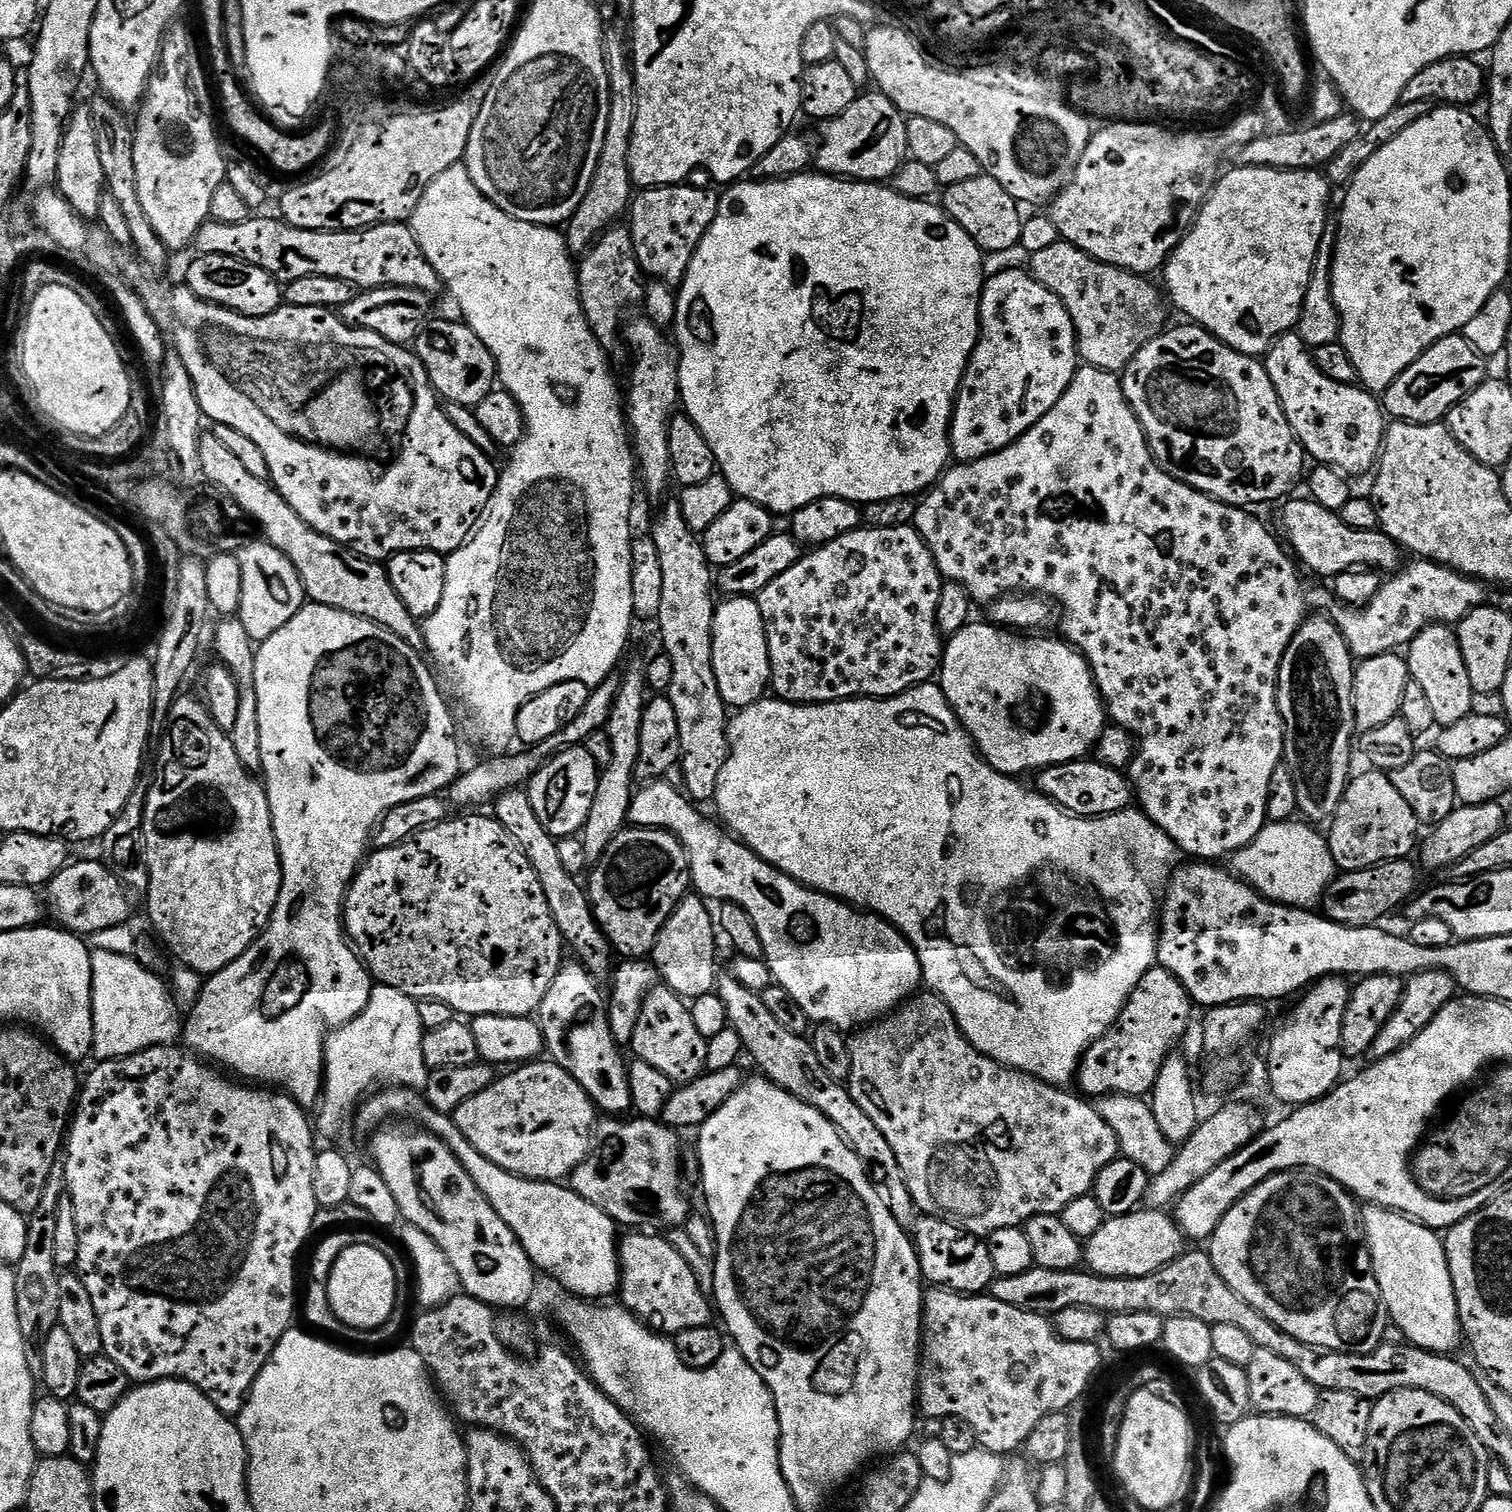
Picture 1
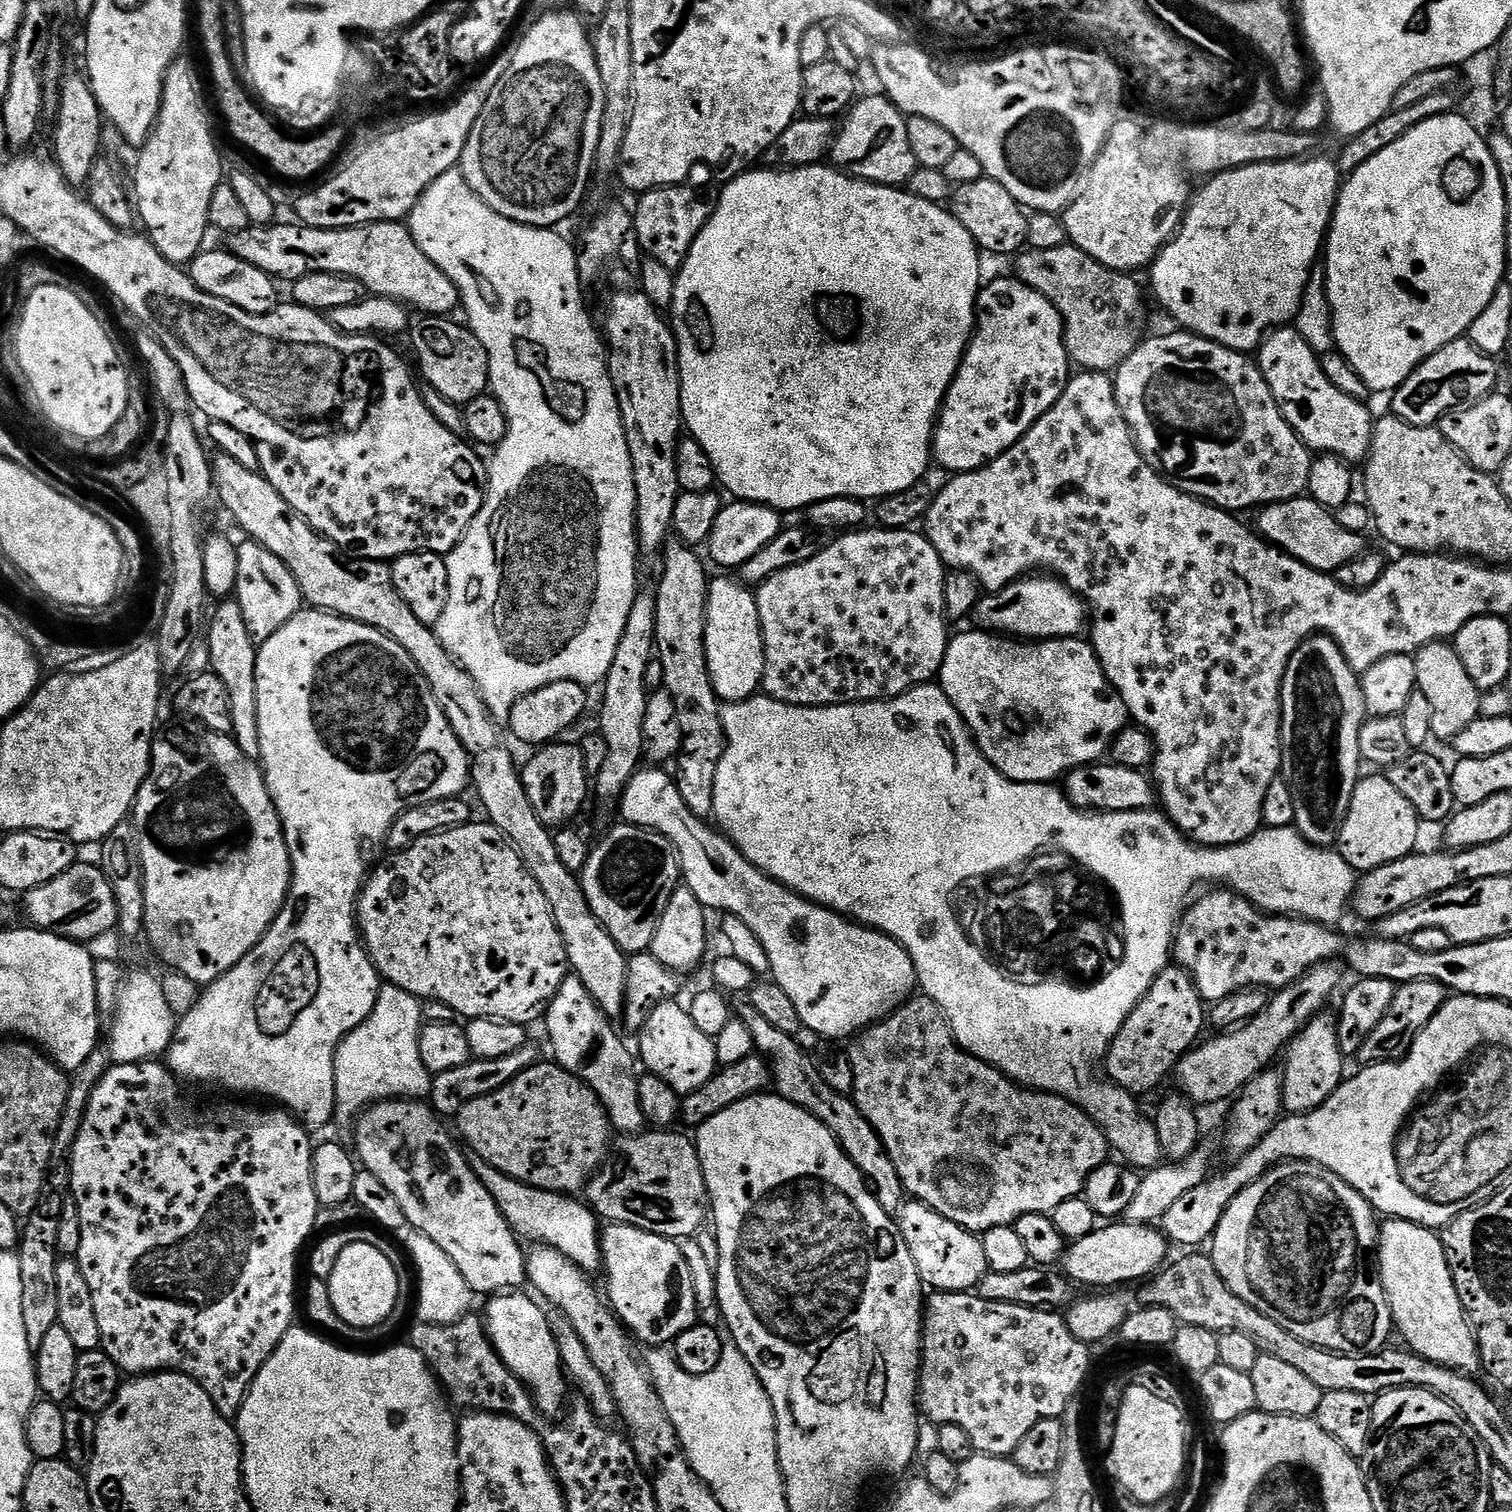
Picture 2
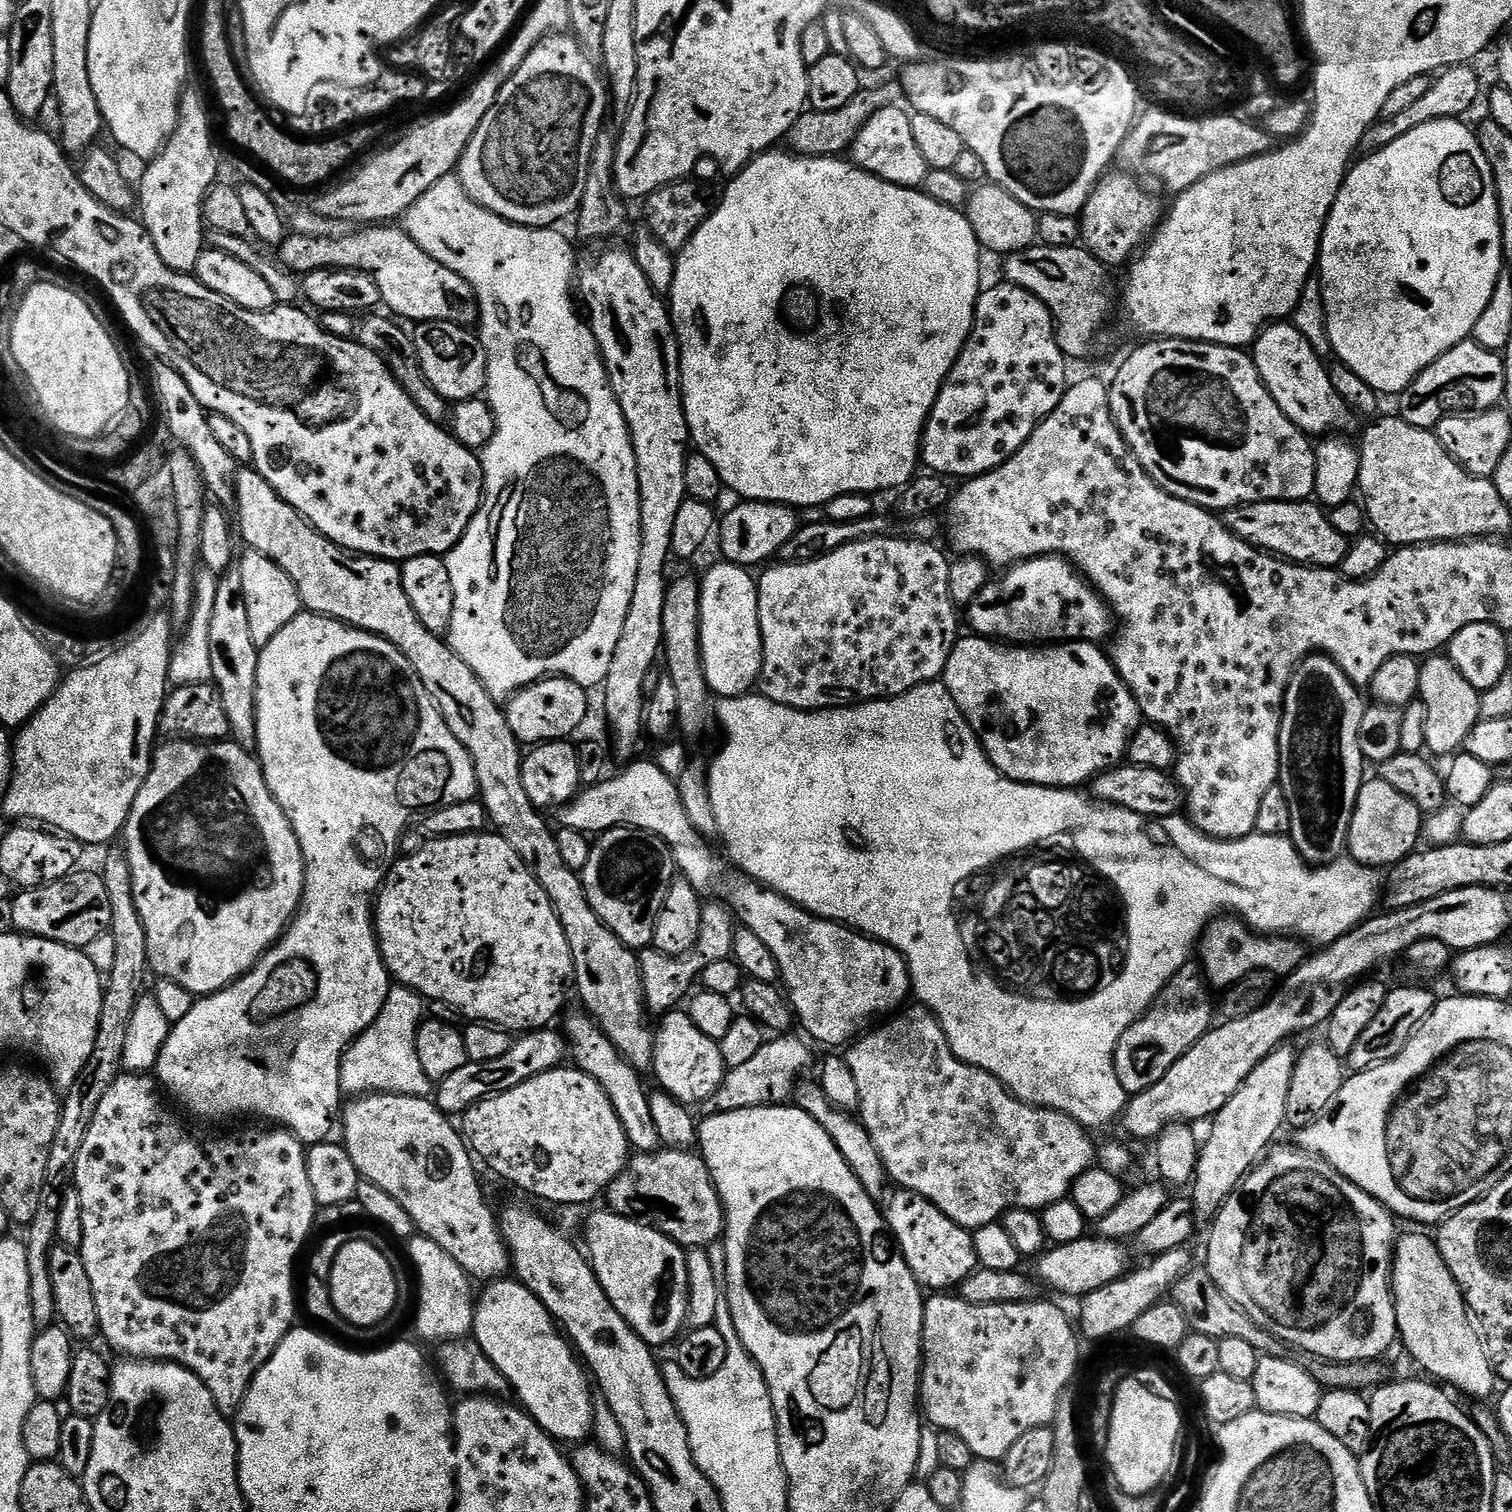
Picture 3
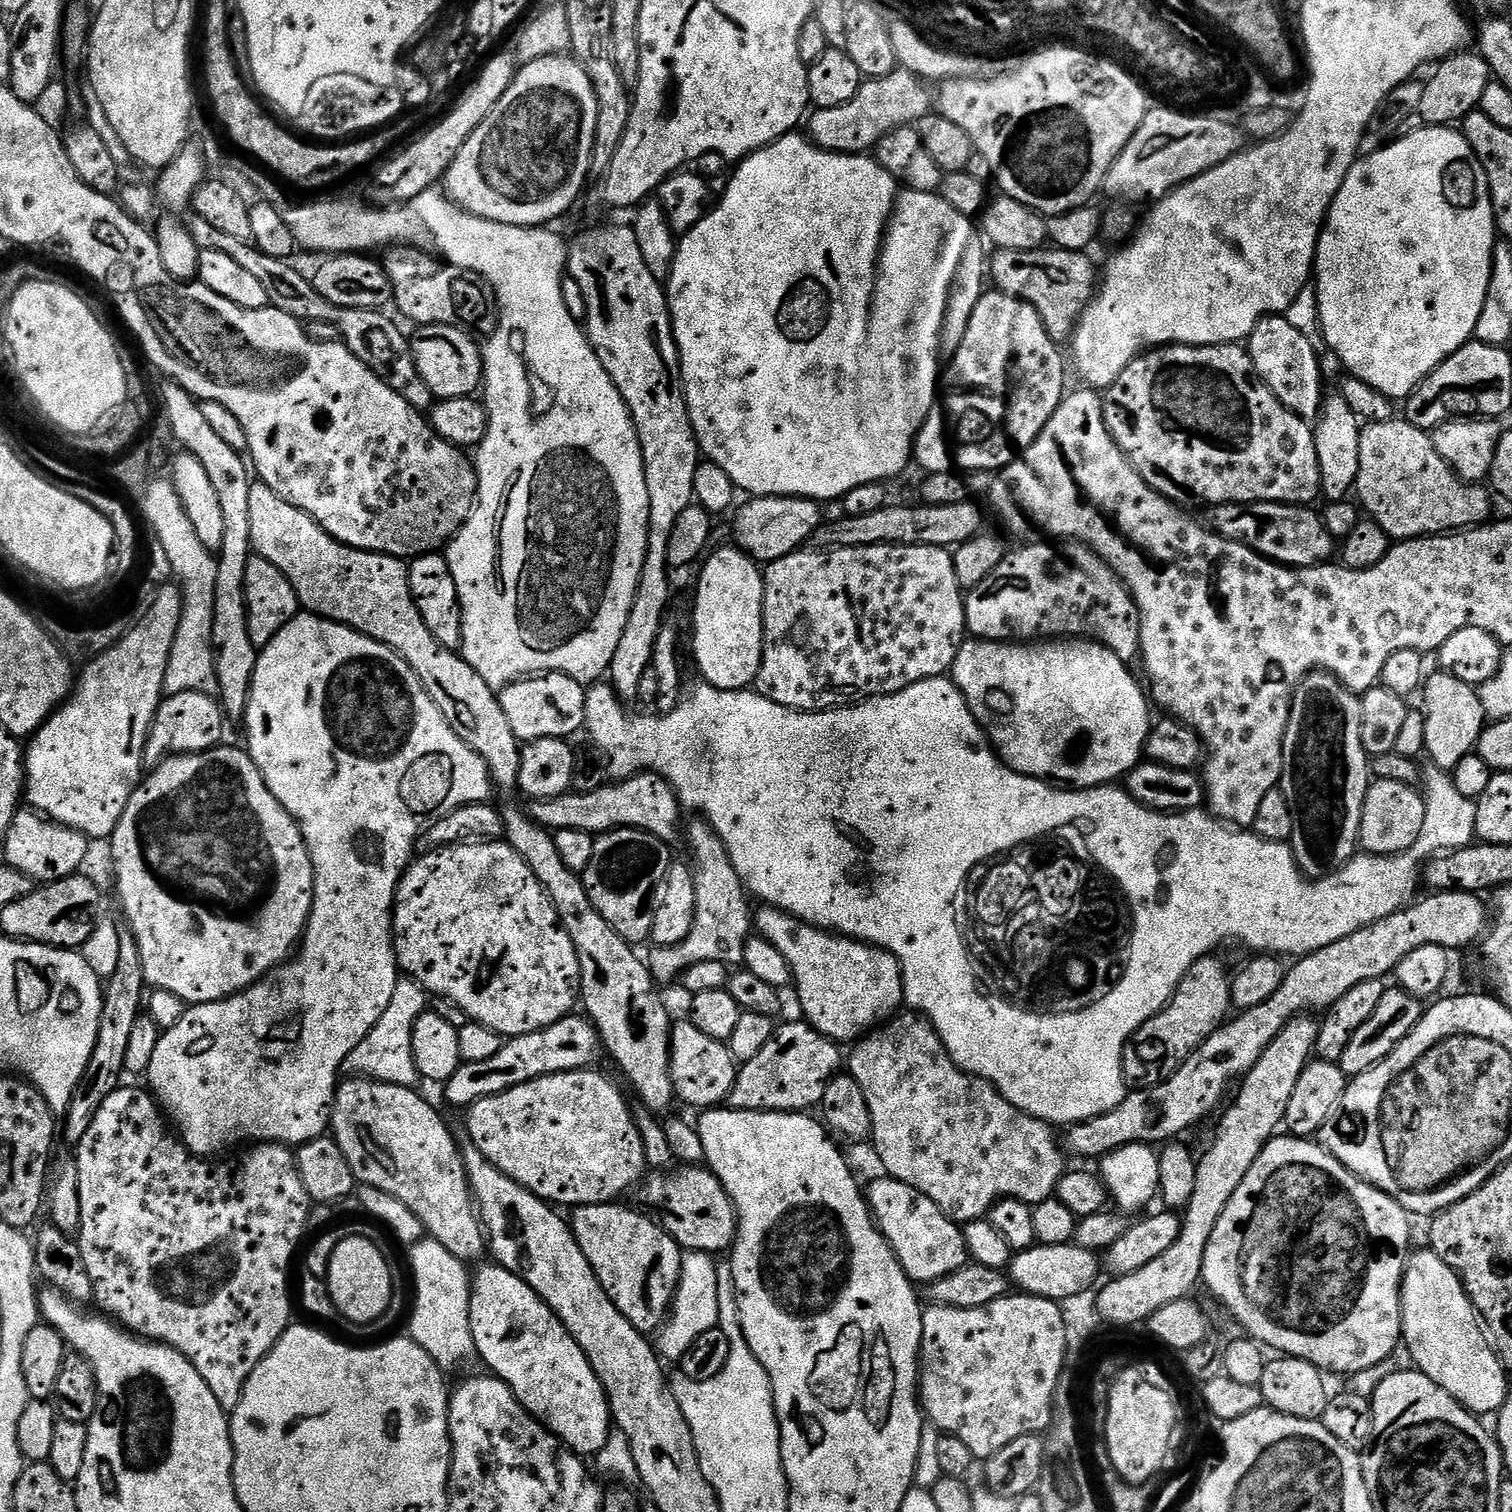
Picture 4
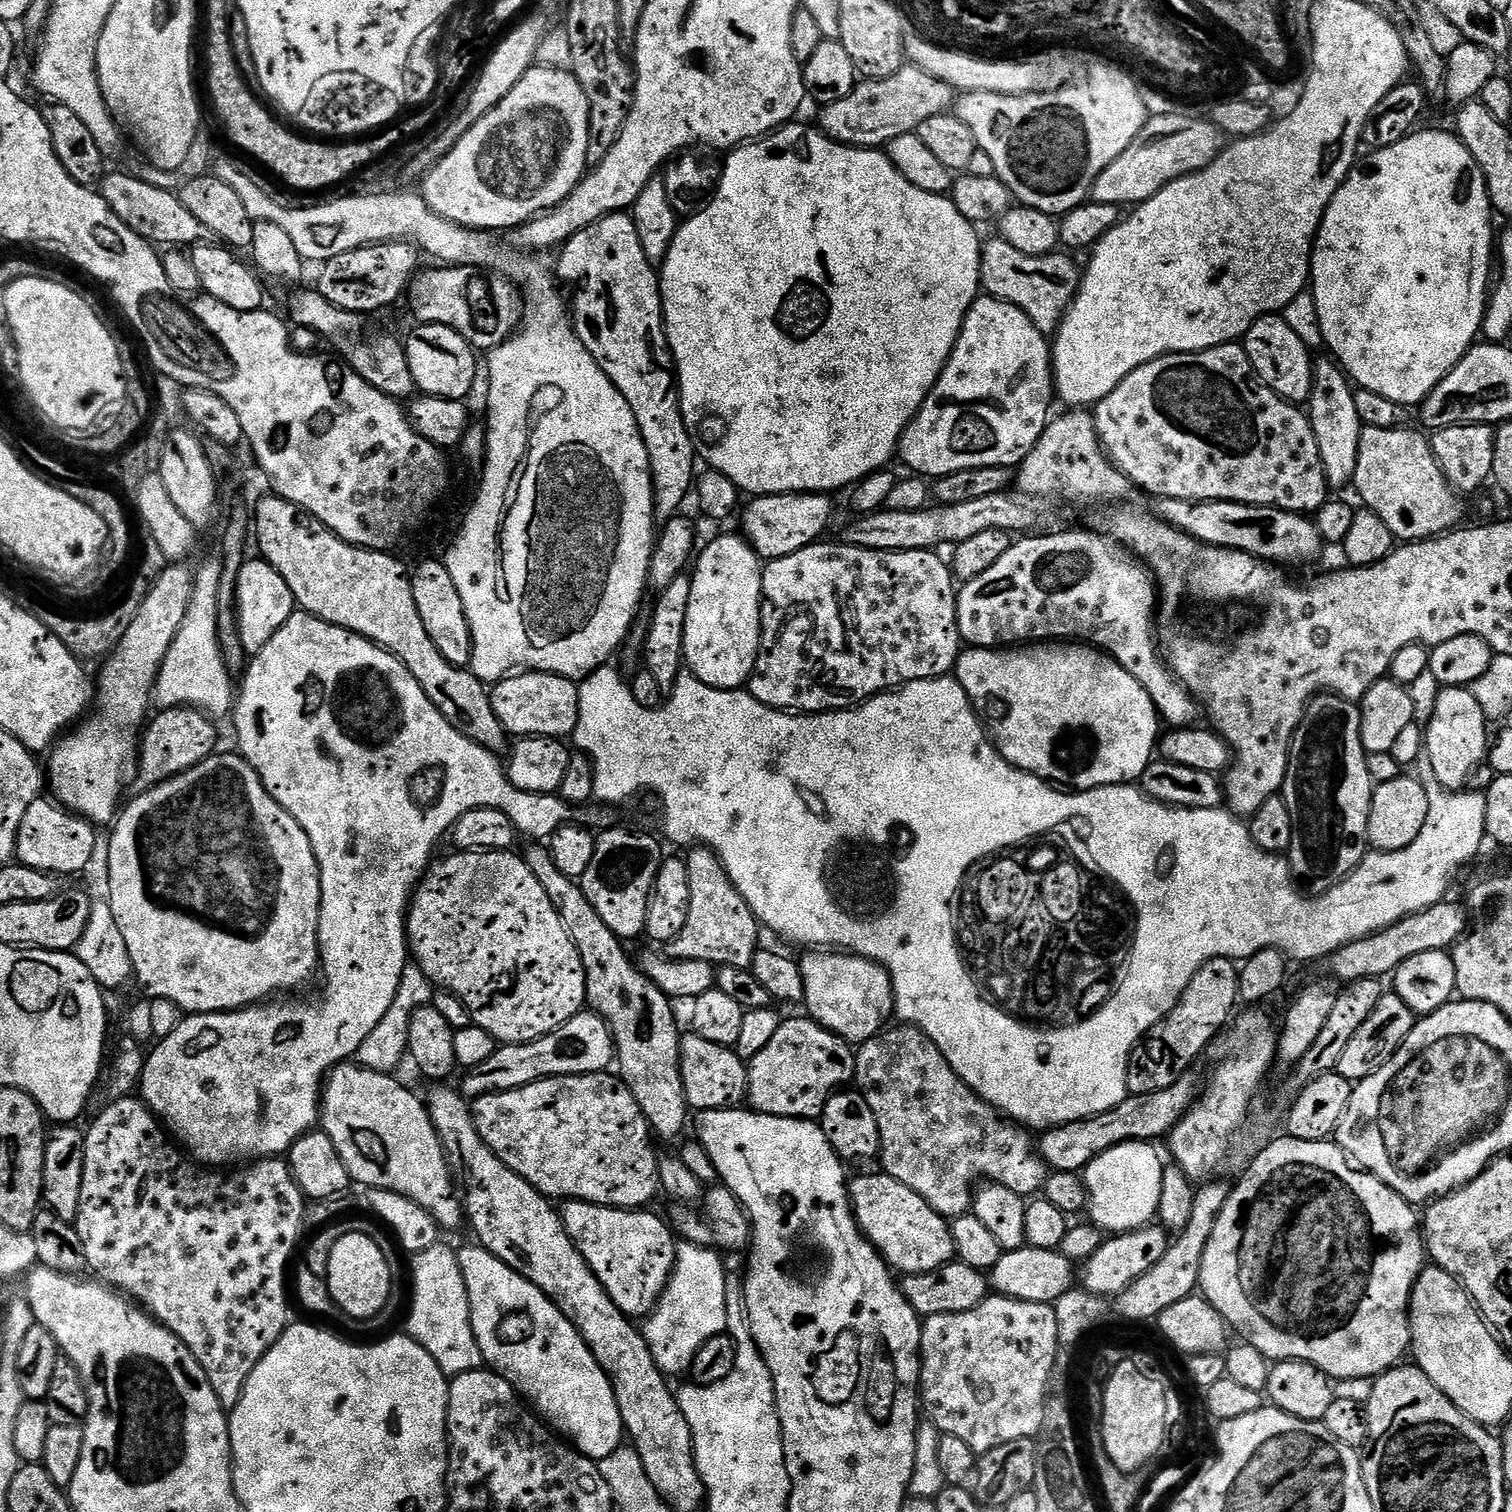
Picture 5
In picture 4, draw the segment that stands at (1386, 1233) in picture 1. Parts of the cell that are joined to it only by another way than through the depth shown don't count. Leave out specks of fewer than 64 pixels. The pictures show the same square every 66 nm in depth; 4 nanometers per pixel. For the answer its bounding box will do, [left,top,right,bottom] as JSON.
[1400,1246,1510,1413]

